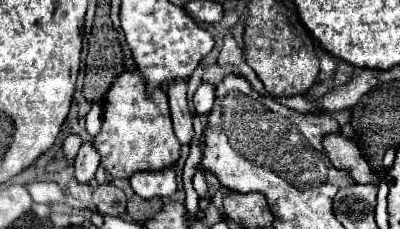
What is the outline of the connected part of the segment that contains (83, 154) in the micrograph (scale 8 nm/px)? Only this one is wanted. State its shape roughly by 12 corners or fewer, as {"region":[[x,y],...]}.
{"region":[[84,141],[74,161],[76,179],[88,183],[100,165],[92,141]]}

